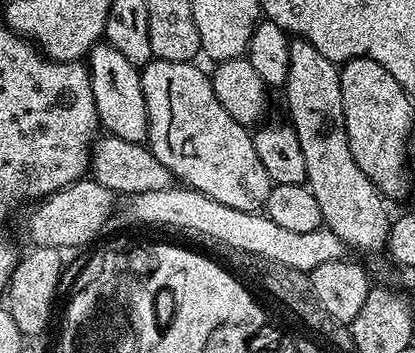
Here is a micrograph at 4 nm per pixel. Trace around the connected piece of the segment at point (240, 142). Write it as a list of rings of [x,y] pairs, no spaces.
[[[155,58],[143,65],[140,81],[148,111],[147,147],[181,185],[222,202],[222,206],[260,212],[273,183],[254,150],[252,132],[222,110],[222,102],[214,98],[209,73],[196,66]]]

